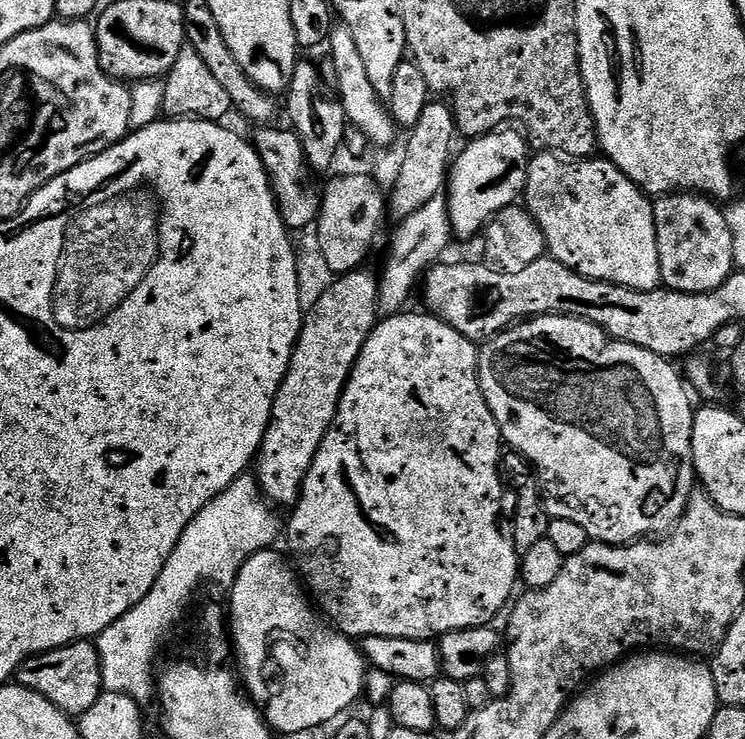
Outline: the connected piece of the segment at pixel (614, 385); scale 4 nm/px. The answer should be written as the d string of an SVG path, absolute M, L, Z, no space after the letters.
M534 316L489 337L481 345L479 353L480 389L490 406L490 414L494 414L498 422L503 443L507 447L509 444L511 451L523 457L529 465L537 464L556 483L552 488L552 501L549 499L546 504L549 517L570 518L570 522L578 522L578 526L586 530L589 541L601 544L631 544L657 534L667 534L675 528L696 484L692 456L695 407L690 400L690 390L685 379L678 376L667 357L660 357L632 343L613 340L603 328L577 316Z

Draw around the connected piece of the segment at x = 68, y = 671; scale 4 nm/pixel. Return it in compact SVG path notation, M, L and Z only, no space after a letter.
M77 640L75 644L67 644L64 648L55 648L52 652L41 652L39 656L32 657L20 665L18 682L23 688L40 692L47 700L54 702L54 706L73 718L83 716L104 692L100 656L96 653L95 643L86 640Z

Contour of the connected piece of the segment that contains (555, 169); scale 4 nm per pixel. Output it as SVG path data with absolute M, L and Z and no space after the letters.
M551 150L536 155L528 162L528 182L524 186L522 200L545 235L547 255L591 280L639 292L652 292L661 287L653 201L648 193L630 182L630 178L626 178L626 174L606 158L561 158Z

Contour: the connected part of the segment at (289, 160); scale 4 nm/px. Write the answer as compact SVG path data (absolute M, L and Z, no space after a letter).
M288 126L276 127L257 127L254 143L256 153L262 158L264 169L268 171L268 181L272 184L272 193L276 195L276 204L280 208L284 225L296 233L302 231L303 228L311 229L320 217L322 188L321 185L316 185L317 177L308 165L308 159L298 134Z

